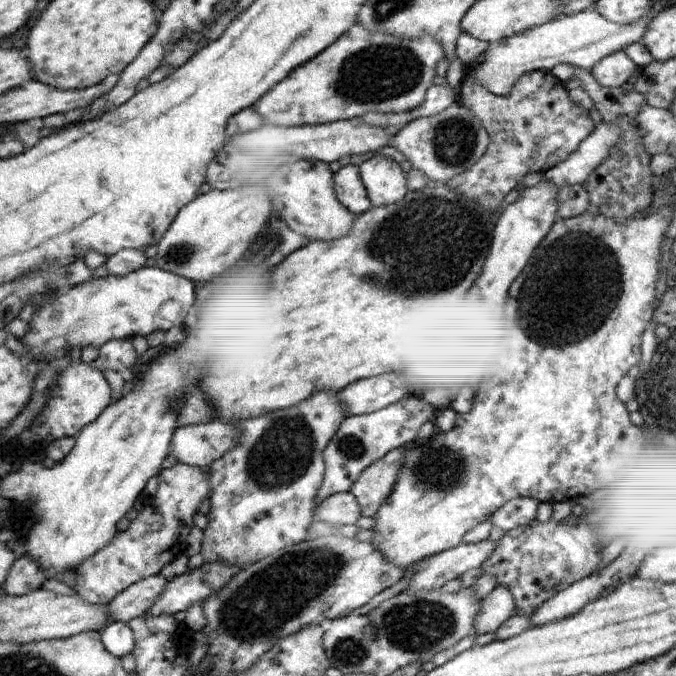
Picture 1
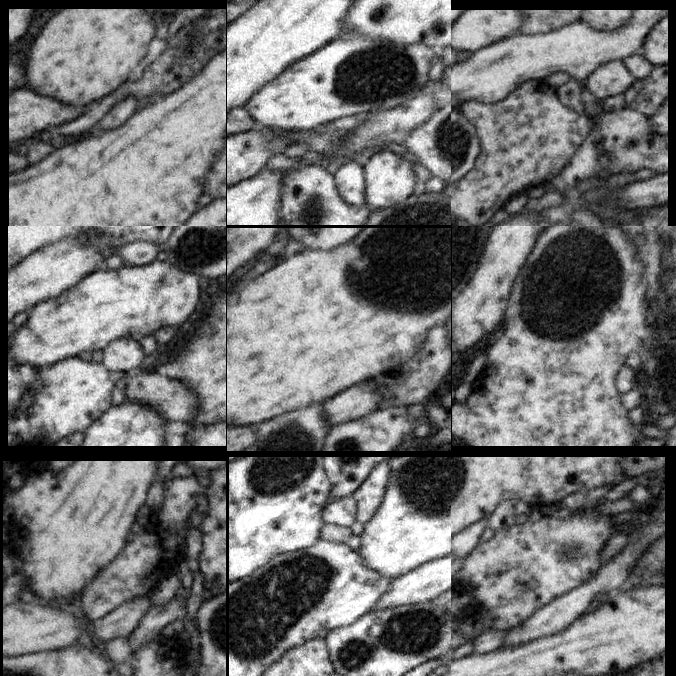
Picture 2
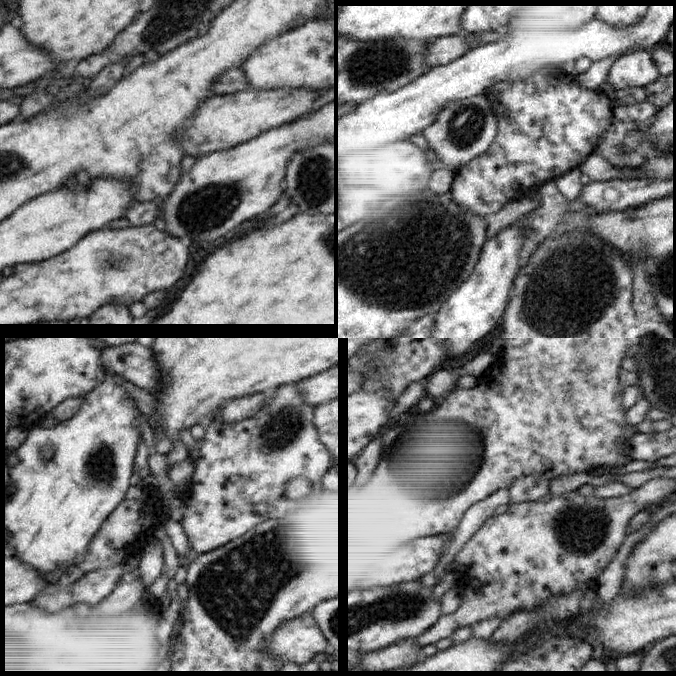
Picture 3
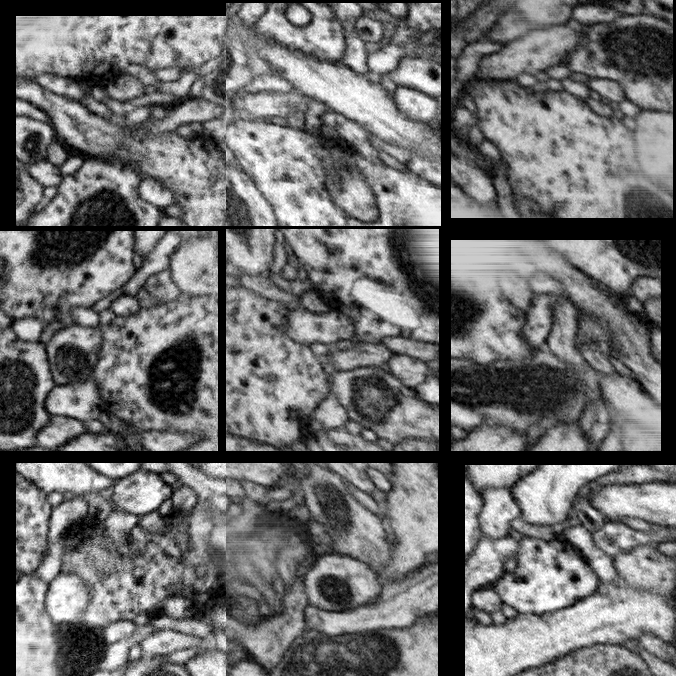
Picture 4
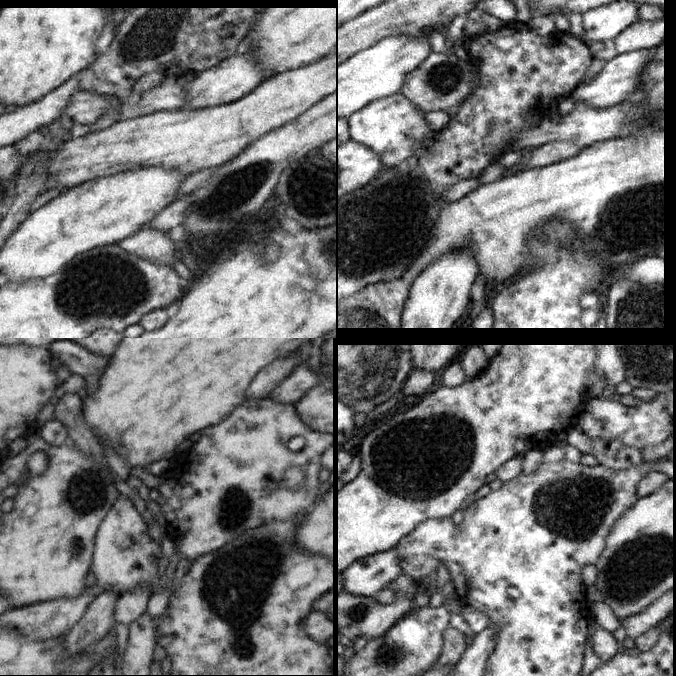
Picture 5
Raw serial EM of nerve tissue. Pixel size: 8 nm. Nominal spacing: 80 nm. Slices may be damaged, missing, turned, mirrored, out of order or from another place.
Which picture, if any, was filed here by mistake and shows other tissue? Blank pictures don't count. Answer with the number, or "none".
4

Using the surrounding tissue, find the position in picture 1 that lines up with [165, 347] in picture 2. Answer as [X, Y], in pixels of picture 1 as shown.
[157, 353]

